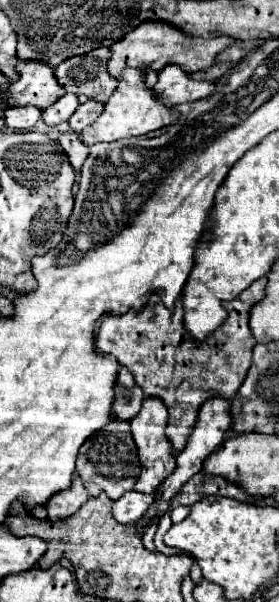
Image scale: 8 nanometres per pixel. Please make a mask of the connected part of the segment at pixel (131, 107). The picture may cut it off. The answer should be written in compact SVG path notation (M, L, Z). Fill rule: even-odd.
M132 68L132 70L124 70L124 74L120 76L116 90L104 104L104 112L98 116L98 120L88 128L84 128L80 134L82 134L82 140L88 146L92 146L98 142L114 142L130 136L142 136L142 134L166 128L176 120L178 120L178 114L172 112L166 104L156 102L156 94L144 86L144 74Z

